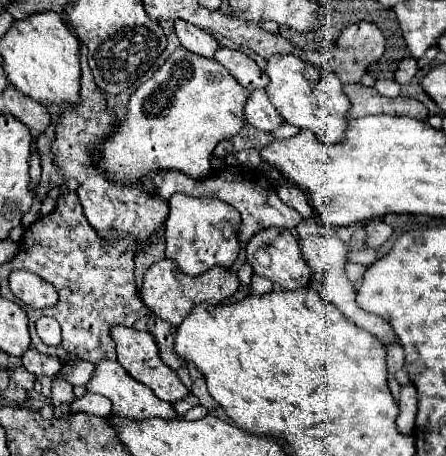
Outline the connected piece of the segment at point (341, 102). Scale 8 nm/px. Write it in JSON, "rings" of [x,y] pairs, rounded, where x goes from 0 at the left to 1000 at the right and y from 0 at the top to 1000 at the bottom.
{"rings":[[[623,116],[596,134],[596,164],[605,169],[596,204],[641,270],[668,283],[695,283],[722,314],[767,309],[780,270],[776,248],[785,239],[785,221],[767,204],[767,182],[749,160],[722,156],[717,147],[668,129],[664,121]]]}

